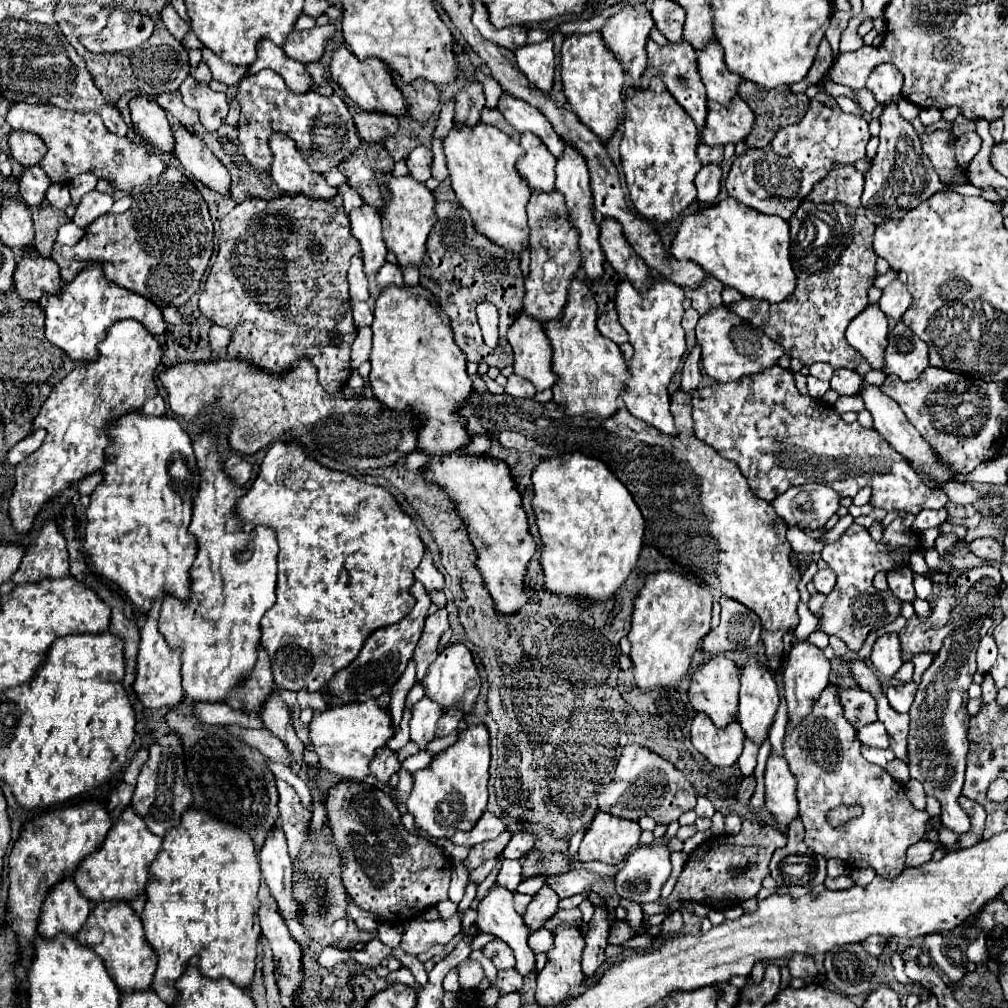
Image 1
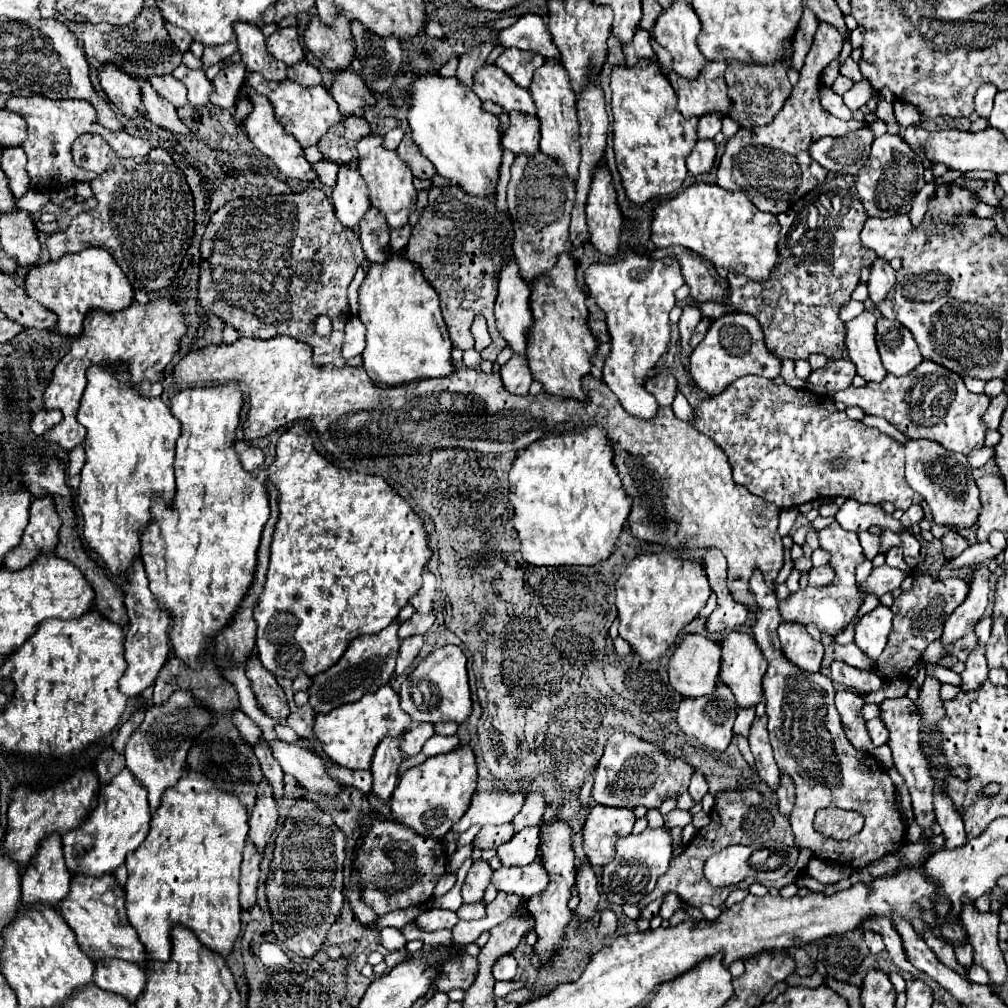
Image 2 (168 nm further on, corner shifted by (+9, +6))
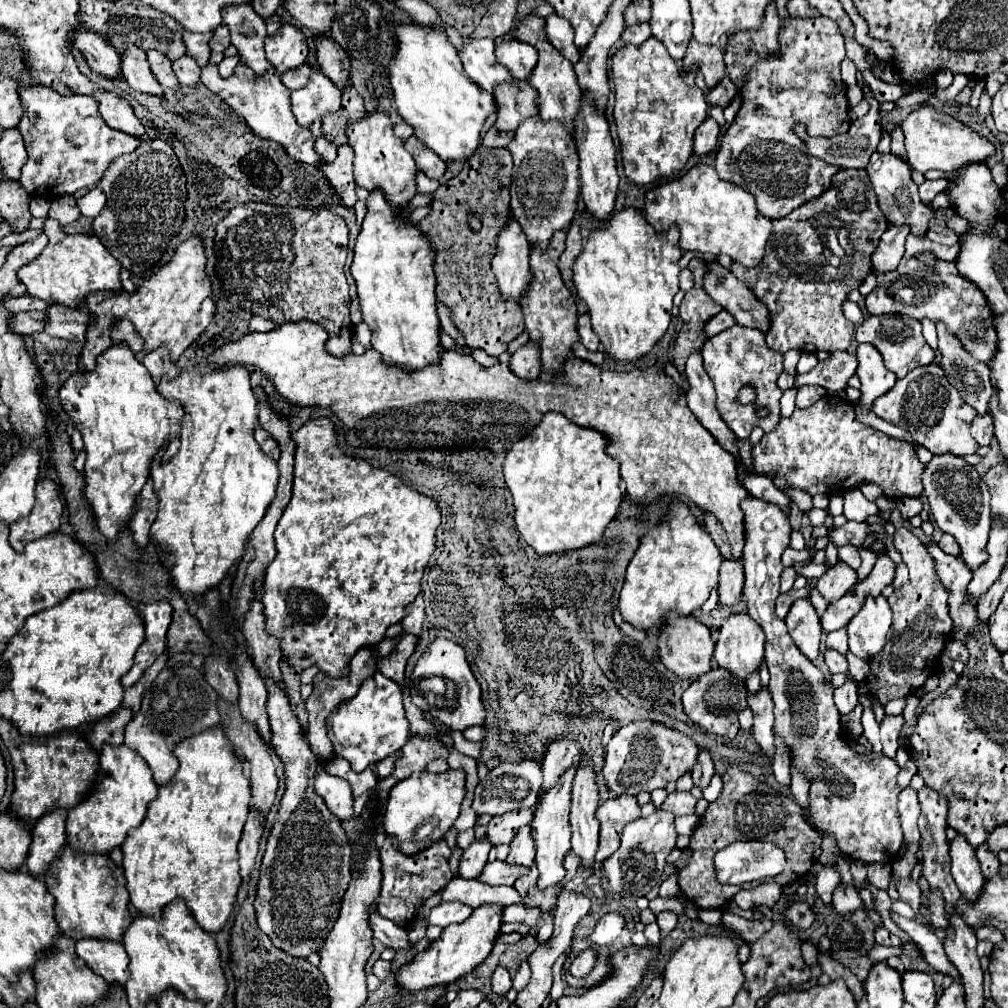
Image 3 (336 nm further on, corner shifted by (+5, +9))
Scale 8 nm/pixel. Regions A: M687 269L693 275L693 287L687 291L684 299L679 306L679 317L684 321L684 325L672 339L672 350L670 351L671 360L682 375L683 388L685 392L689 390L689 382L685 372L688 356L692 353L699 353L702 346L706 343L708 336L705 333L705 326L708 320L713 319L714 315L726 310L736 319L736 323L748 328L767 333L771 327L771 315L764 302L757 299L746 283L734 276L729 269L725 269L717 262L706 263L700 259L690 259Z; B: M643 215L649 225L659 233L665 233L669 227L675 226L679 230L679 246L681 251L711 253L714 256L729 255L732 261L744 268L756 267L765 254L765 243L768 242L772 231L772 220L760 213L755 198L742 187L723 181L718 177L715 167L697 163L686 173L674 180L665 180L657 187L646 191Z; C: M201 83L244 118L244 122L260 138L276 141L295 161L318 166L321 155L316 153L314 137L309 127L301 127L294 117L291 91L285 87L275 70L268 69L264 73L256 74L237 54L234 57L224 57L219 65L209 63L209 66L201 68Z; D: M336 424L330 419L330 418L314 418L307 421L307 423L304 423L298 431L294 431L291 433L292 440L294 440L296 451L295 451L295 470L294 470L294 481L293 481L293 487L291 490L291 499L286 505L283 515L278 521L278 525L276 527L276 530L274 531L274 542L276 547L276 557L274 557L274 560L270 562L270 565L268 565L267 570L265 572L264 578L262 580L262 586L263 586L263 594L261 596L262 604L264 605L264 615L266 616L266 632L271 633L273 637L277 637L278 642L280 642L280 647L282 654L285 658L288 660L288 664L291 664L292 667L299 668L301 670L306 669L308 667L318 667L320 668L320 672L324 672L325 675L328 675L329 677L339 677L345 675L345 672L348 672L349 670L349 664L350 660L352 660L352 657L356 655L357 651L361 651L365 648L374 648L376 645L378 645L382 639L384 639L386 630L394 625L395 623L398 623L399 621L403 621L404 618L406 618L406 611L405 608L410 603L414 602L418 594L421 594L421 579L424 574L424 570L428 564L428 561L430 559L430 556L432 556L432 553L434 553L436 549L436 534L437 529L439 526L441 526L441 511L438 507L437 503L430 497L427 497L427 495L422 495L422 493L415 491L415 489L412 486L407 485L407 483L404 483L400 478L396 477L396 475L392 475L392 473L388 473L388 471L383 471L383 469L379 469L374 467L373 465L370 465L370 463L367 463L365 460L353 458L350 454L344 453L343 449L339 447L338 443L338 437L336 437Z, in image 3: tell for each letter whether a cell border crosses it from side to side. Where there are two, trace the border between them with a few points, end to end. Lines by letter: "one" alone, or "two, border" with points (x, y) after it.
A: two, border (708, 263), (706, 265), (706, 274), (703, 277), (703, 288), (723, 309)
B: one
C: two, border (241, 60), (235, 66), (232, 73), (226, 77), (221, 76), (217, 72), (217, 65)
D: one

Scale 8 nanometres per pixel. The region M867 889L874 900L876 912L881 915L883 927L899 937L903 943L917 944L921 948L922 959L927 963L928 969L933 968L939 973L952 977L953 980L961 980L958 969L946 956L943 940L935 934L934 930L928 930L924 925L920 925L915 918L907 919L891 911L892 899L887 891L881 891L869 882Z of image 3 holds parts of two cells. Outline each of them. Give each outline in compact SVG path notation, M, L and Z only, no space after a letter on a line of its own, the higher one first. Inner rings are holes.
M869 882L867 889L870 891L874 900L876 912L881 915L880 918L882 919L882 926L886 927L886 929L888 929L888 931L893 935L896 935L896 937L899 937L903 943L913 942L906 931L902 931L900 927L898 927L898 925L894 925L894 923L892 923L892 919L890 919L892 899L890 898L890 895L888 895L888 892L877 889L877 887L874 887L874 885Z
M891 911L890 919L894 925L906 931L913 943L921 948L922 959L927 963L928 969L933 968L939 973L952 977L953 980L961 980L958 969L946 956L943 940L935 934L934 930L928 930L924 925L920 925L915 918L907 919L894 911Z

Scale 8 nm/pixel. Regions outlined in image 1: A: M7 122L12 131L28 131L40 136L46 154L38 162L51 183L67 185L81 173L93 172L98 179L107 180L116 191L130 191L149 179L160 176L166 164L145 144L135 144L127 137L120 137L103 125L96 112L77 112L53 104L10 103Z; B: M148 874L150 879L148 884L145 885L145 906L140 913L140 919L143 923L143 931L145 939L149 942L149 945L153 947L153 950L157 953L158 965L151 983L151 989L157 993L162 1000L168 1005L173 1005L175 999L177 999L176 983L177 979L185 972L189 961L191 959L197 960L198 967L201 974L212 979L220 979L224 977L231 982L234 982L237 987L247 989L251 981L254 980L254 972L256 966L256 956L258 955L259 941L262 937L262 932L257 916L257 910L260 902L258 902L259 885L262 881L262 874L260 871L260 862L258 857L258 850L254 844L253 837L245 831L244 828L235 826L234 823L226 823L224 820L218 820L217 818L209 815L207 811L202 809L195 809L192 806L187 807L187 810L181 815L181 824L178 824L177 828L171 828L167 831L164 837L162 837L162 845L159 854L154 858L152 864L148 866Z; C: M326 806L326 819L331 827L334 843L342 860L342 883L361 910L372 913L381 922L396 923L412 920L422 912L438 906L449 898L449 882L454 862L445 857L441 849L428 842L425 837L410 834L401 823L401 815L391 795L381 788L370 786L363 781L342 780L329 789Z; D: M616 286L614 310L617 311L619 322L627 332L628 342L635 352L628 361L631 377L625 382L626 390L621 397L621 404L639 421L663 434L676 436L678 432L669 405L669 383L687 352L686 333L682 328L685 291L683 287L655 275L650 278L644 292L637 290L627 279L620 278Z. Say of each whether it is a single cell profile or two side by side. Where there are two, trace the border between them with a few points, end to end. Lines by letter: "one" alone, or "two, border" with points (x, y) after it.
A: one
B: one
C: one
D: one

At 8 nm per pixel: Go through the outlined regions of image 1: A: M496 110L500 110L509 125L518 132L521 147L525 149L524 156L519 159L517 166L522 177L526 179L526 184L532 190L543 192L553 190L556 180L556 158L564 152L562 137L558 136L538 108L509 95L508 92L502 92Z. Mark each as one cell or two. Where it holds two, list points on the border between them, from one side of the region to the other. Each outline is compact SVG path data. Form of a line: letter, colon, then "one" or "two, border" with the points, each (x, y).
A: two, border (519, 135), (523, 131), (531, 131), (555, 158)

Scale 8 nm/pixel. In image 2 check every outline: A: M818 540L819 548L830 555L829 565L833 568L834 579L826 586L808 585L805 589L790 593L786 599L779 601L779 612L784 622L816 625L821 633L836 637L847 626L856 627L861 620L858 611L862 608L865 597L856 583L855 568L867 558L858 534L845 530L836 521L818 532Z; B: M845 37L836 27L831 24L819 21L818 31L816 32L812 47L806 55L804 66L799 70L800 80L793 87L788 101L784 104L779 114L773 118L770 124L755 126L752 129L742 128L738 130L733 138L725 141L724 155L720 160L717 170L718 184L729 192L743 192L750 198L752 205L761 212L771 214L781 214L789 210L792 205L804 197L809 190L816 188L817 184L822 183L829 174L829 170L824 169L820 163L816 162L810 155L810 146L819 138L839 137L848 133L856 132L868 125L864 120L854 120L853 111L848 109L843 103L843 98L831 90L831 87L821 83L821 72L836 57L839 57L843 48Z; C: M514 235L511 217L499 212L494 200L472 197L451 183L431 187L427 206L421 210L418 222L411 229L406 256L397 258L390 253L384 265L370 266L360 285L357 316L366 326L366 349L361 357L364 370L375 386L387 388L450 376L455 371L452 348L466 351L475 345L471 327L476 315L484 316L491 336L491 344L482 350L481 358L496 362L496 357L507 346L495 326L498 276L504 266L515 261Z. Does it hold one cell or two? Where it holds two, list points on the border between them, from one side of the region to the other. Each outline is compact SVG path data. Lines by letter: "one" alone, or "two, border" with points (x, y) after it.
A: one
B: two, border (822, 84), (818, 88), (820, 104), (830, 113), (841, 119), (851, 119)
C: two, border (405, 257), (420, 270), (423, 277), (438, 295), (440, 312), (453, 346)

